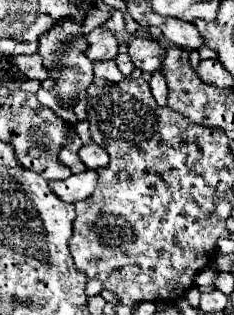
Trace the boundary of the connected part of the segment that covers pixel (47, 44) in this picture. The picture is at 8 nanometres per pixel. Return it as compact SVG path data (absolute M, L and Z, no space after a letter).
M62 20L48 34L44 34L40 38L40 56L44 60L44 66L48 68L50 78L56 82L54 90L58 92L58 98L62 100L62 104L76 98L78 92L86 90L94 80L92 62L84 56L84 50L88 48L88 44L80 30L82 30L82 26L74 24L72 20Z

